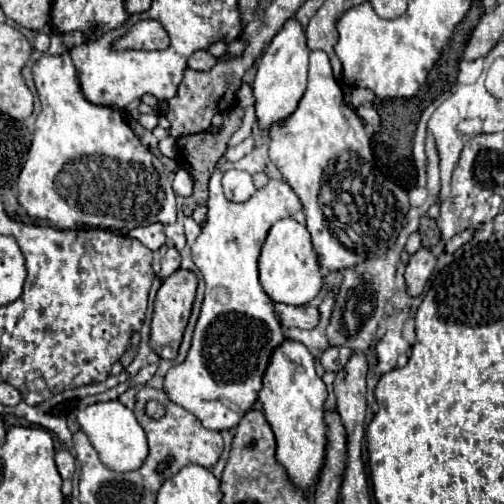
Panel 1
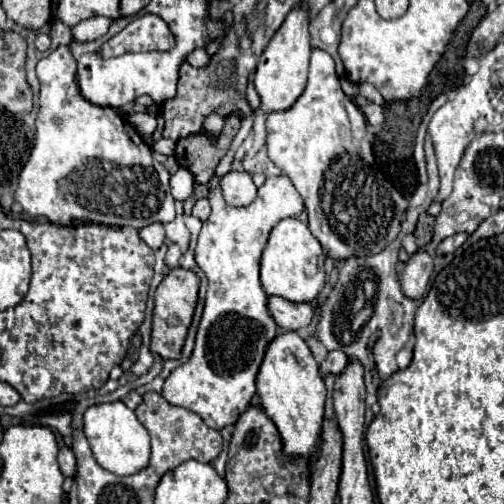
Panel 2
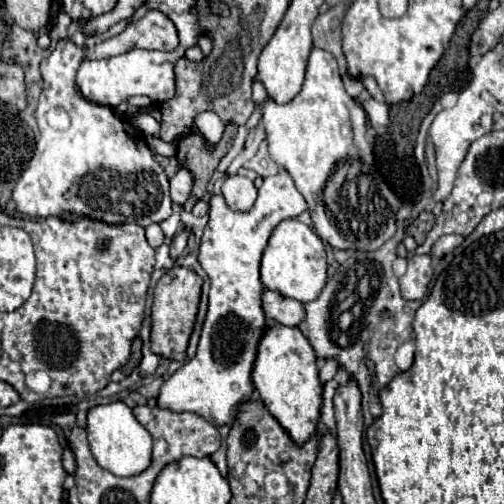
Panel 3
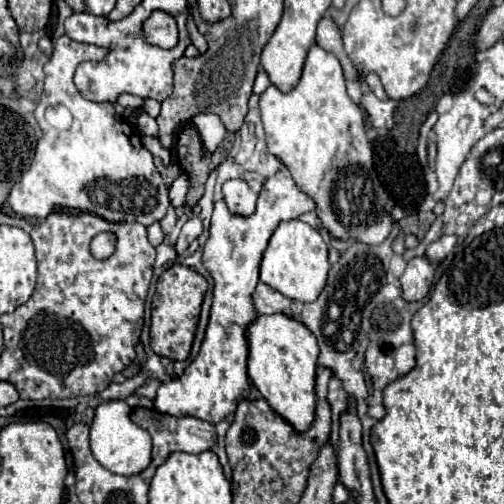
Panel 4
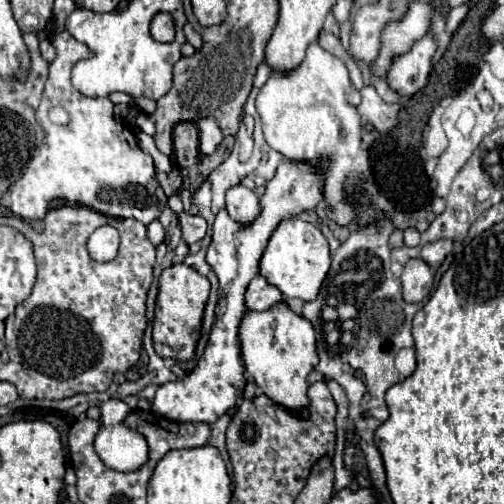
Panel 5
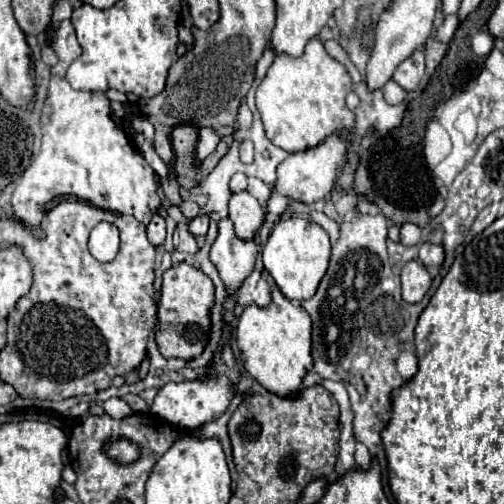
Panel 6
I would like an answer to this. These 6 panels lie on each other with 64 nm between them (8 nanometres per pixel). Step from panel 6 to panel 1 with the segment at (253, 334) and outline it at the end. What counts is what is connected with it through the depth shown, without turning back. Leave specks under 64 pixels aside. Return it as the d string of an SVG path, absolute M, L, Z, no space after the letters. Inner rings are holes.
M286 338L280 344L280 348L272 352L272 360L268 362L262 380L260 402L264 406L266 420L270 422L276 434L278 462L286 466L290 480L306 494L312 492L312 486L318 478L326 452L324 400L326 400L326 386L322 378L316 374L314 356L302 342Z

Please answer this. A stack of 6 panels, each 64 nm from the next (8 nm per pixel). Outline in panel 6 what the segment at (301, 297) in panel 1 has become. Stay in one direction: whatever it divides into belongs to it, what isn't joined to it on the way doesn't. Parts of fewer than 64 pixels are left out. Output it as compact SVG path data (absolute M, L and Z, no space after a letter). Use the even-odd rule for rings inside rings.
M300 216L284 218L274 224L266 244L262 246L262 260L264 260L264 270L274 278L282 294L290 300L304 302L314 296L322 276L328 270L330 238L320 224L308 218Z

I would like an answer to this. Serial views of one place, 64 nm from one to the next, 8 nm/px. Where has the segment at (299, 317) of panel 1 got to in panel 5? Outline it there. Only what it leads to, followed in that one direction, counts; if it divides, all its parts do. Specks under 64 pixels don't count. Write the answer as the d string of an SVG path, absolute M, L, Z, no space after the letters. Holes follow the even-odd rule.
M256 276L248 288L246 288L246 294L244 294L244 300L246 300L246 308L248 310L268 310L274 306L274 302L282 302L282 294L276 286L268 284L264 280L264 276Z

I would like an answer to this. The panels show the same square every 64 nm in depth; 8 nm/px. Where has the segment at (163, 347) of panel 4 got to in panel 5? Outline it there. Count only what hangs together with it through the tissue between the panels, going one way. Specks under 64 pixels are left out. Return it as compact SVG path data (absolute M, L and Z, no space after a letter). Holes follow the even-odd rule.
M174 264L162 270L160 284L162 286L156 298L154 320L152 320L154 350L162 358L174 358L180 362L192 360L198 340L200 340L200 332L202 332L202 316L204 316L204 306L208 302L208 294L210 294L210 282L192 266Z

